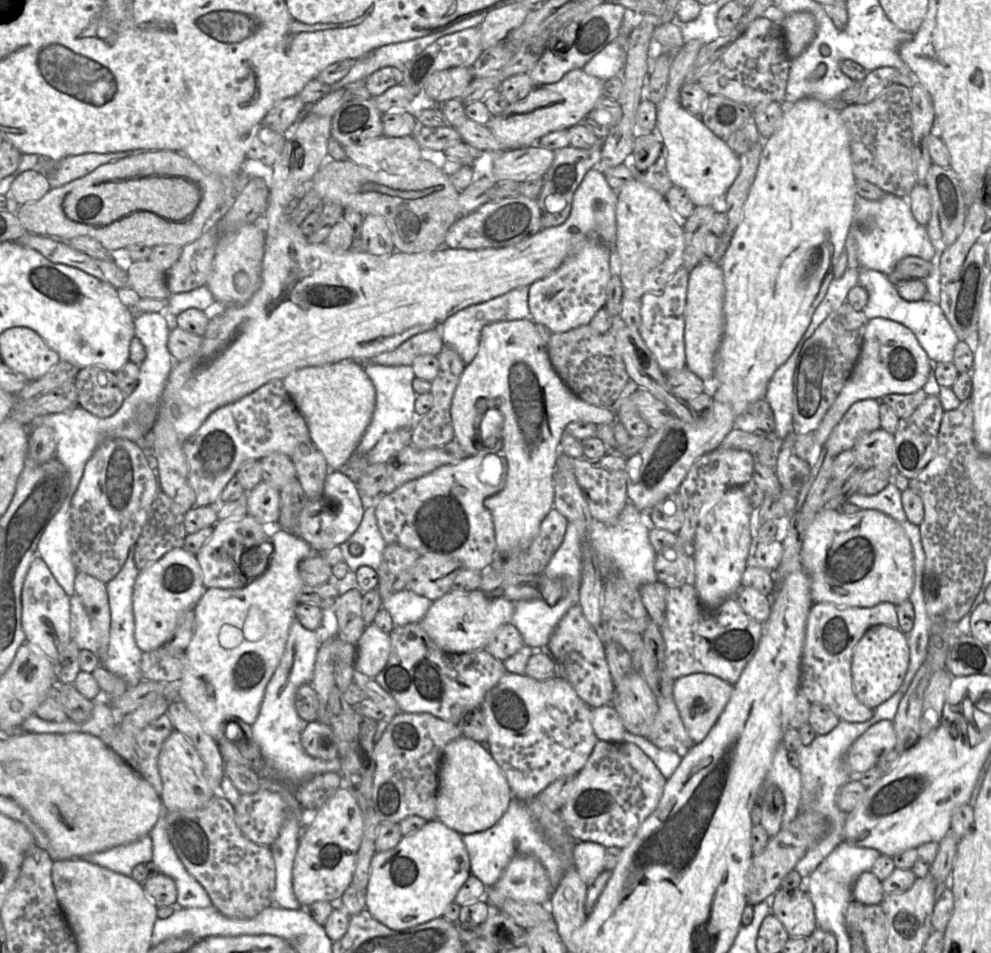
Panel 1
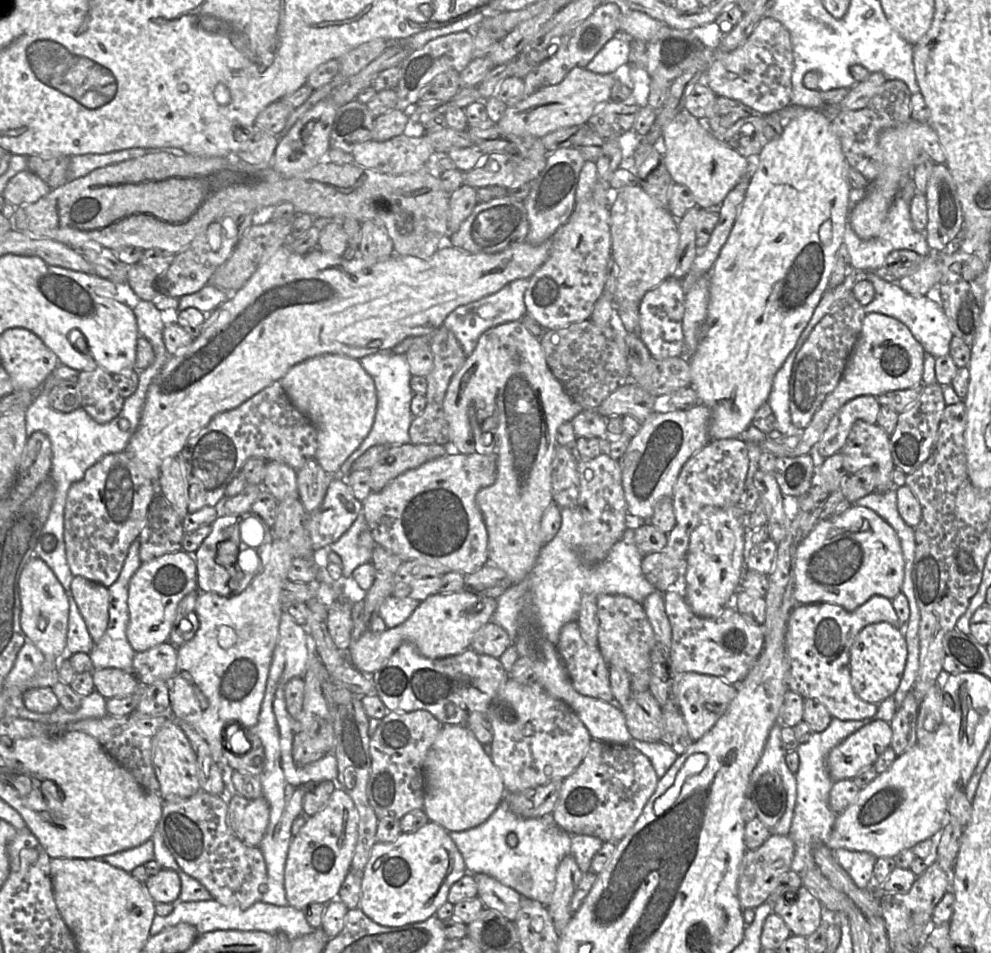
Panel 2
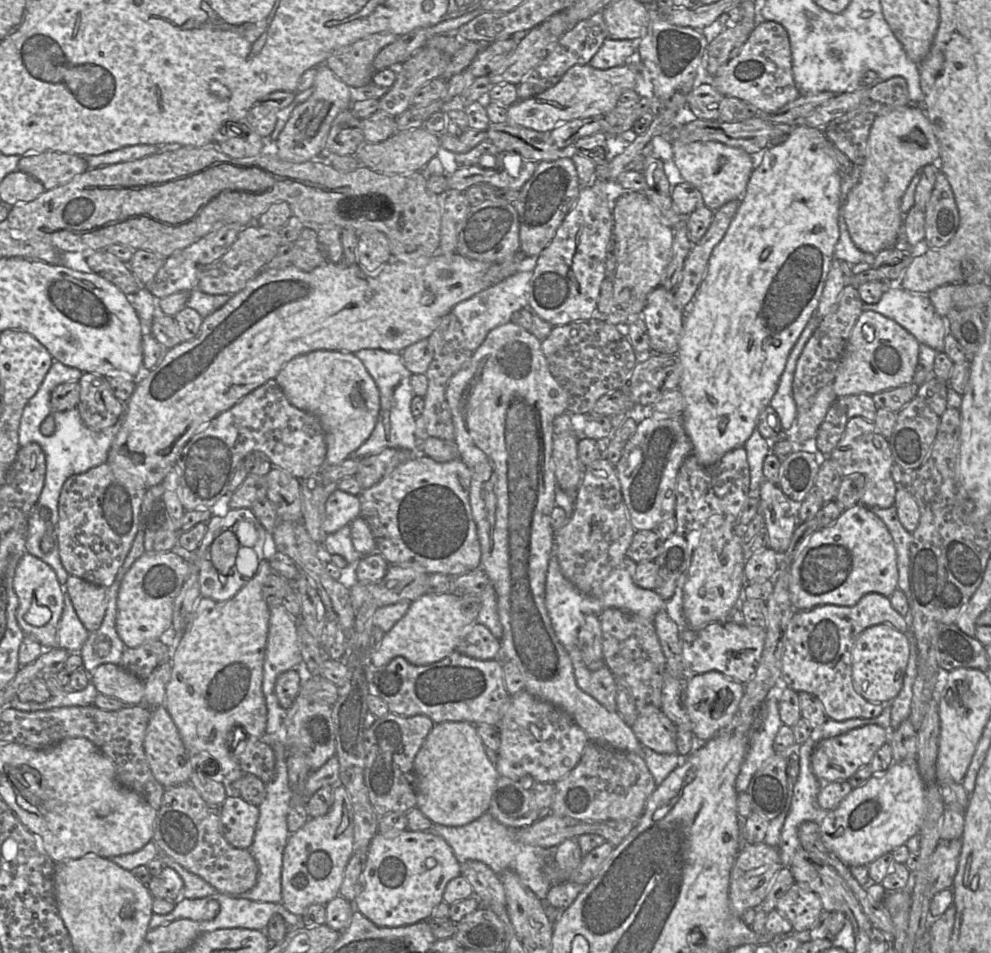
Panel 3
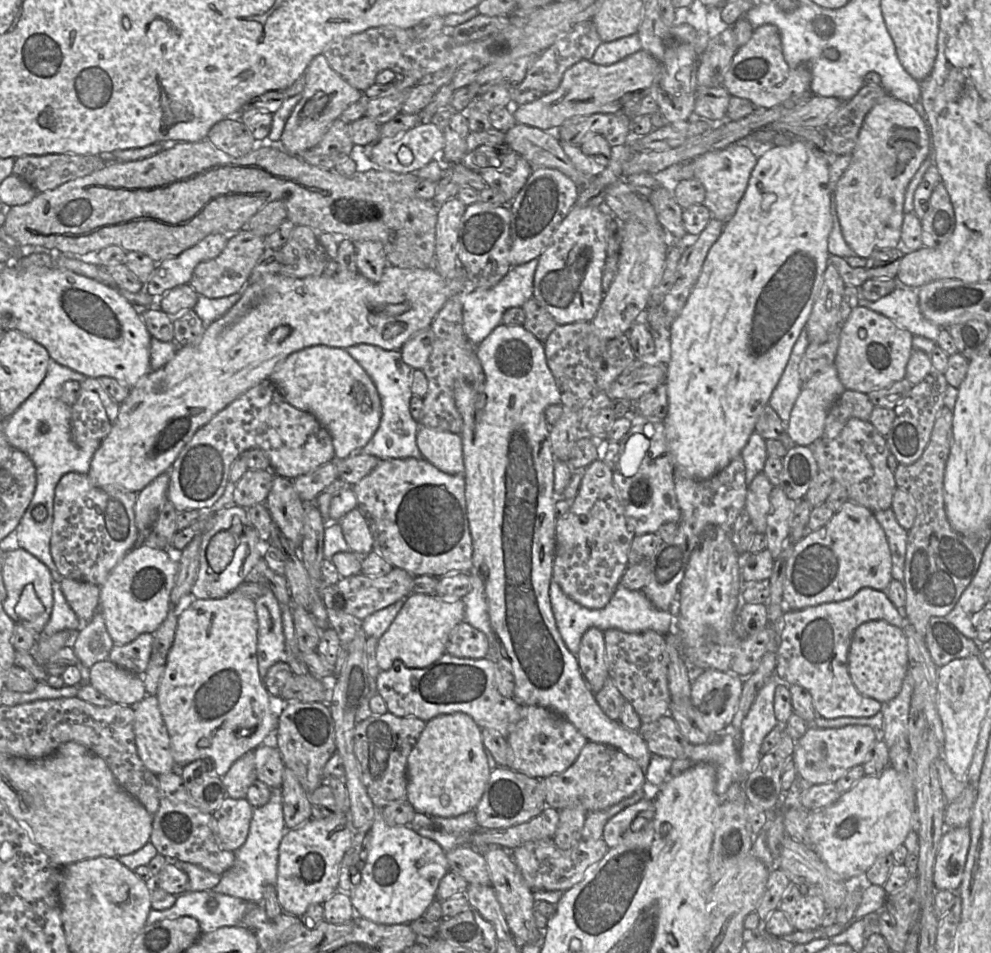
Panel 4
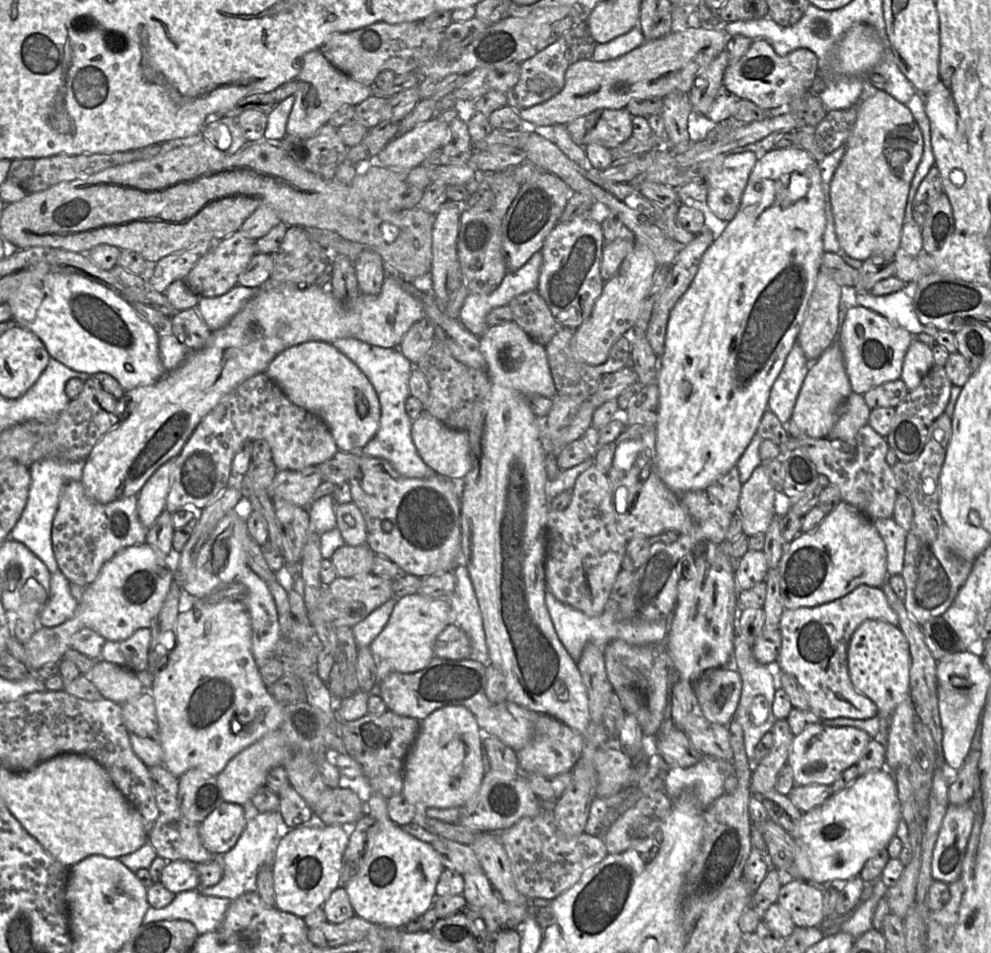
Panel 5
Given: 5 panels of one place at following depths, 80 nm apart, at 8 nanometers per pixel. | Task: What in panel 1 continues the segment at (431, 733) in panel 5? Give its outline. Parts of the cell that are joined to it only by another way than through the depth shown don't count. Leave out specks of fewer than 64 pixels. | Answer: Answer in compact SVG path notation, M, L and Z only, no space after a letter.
M460 736L446 745L438 768L437 820L461 835L484 831L498 822L513 797L501 768L479 742Z

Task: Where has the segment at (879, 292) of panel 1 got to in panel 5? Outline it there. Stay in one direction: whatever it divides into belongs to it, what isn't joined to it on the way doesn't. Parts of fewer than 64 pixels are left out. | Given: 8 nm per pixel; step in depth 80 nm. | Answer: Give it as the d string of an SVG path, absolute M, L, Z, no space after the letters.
M902 290L875 296L867 292L855 293L854 302L883 317L894 326L902 327L911 335L929 334L936 338L938 329L932 324L922 324L914 310L913 297Z

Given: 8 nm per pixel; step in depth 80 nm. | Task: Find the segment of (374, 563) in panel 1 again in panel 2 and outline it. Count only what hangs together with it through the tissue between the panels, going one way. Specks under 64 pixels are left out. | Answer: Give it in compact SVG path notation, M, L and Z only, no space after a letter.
M361 512L351 527L334 543L331 550L340 555L344 576L351 576L359 565L372 560L372 550L360 545L358 538L362 531L368 529L366 519Z

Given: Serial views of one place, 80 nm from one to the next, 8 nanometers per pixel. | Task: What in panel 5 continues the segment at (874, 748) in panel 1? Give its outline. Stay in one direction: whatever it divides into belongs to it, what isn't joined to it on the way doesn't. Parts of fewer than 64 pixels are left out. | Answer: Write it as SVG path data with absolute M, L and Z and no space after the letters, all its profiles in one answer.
M821 723L807 726L794 736L787 764L793 770L795 785L831 786L849 767L856 765L871 737L855 727L831 727Z

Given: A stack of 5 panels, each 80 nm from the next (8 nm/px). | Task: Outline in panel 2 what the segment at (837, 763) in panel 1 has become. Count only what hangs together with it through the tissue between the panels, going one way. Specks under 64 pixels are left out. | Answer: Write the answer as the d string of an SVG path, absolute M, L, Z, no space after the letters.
M888 697L878 705L878 710L874 716L863 720L840 720L832 718L828 727L823 732L813 732L807 742L798 745L796 751L799 756L799 768L797 773L795 773L797 799L788 834L795 848L791 870L800 873L817 866L812 855L812 846L815 842L823 842L827 846L828 836L831 834L835 823L837 814L829 805L830 790L834 783L827 767L827 756L829 752L848 736L873 721L884 720L890 723L897 709L898 706L894 697Z

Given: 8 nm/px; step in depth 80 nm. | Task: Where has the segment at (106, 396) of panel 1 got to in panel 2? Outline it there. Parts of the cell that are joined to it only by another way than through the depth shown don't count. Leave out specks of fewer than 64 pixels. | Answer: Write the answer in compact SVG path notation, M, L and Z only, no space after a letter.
M102 368L81 371L75 379L80 396L81 408L97 423L105 424L117 417L124 400L111 374Z

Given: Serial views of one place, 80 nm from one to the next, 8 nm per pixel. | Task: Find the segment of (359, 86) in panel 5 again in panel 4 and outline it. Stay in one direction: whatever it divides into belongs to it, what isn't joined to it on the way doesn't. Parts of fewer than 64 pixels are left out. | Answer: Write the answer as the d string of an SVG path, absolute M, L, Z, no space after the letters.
M315 55L304 71L306 84L302 98L293 108L286 121L281 135L281 147L292 155L316 146L331 123L339 118L341 113L352 103L363 99L363 92L351 86L341 75L334 71L325 56Z

